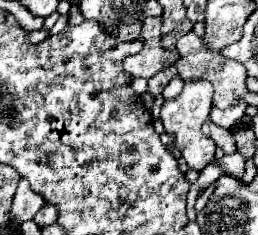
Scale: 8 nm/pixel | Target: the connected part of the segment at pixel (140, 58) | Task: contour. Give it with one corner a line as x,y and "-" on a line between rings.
148,18
144,22
144,32
142,32
144,48
142,48
142,52
126,58
122,62
124,70
128,70
132,76
152,78
154,74
172,66
178,60
176,52
168,52
168,50
162,48
160,28
162,28
162,18

